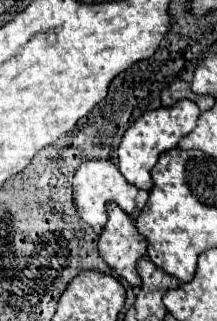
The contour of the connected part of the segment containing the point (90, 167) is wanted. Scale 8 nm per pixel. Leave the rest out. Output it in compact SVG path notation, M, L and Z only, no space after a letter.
M84 161L80 165L80 169L76 171L74 175L74 203L76 203L76 209L80 213L80 217L96 231L96 233L102 233L104 225L106 225L106 203L114 201L122 211L126 213L132 213L134 207L136 207L136 195L138 195L138 189L134 185L130 185L122 173L118 171L118 167L110 161Z

